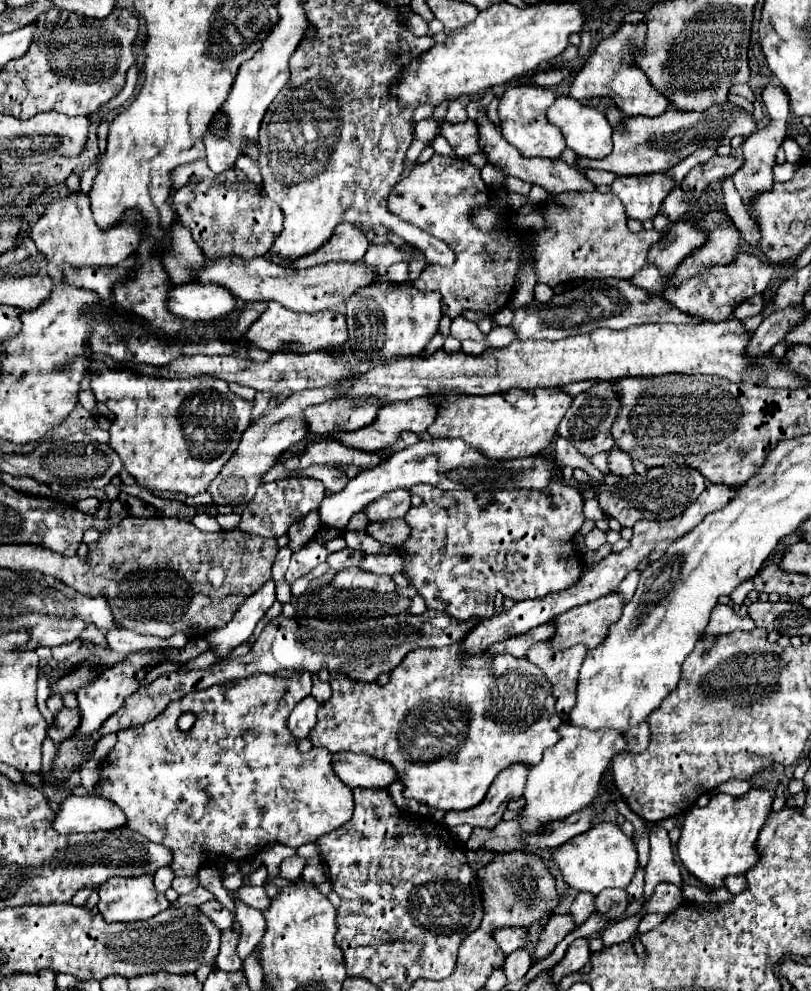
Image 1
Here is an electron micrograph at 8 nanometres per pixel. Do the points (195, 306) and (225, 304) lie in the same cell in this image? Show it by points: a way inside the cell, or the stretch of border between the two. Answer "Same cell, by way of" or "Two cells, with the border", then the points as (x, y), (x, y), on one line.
Same cell, by way of (209, 302)

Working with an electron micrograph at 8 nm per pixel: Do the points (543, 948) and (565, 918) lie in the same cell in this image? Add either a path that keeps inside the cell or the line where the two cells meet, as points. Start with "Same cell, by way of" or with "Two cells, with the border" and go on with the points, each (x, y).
Same cell, by way of (550, 931)

